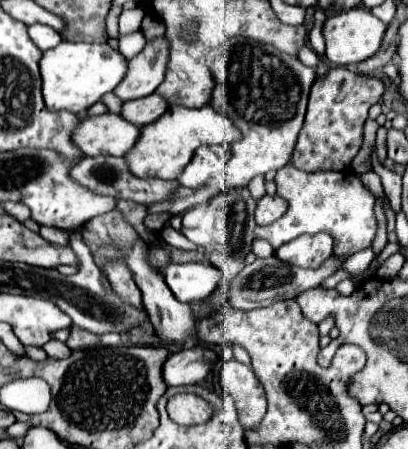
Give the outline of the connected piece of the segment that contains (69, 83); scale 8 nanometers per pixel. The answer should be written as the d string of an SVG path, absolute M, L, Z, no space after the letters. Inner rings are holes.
M60 42L56 48L42 52L40 58L42 96L48 110L68 110L74 114L86 112L106 92L112 92L126 74L126 58L108 44Z

